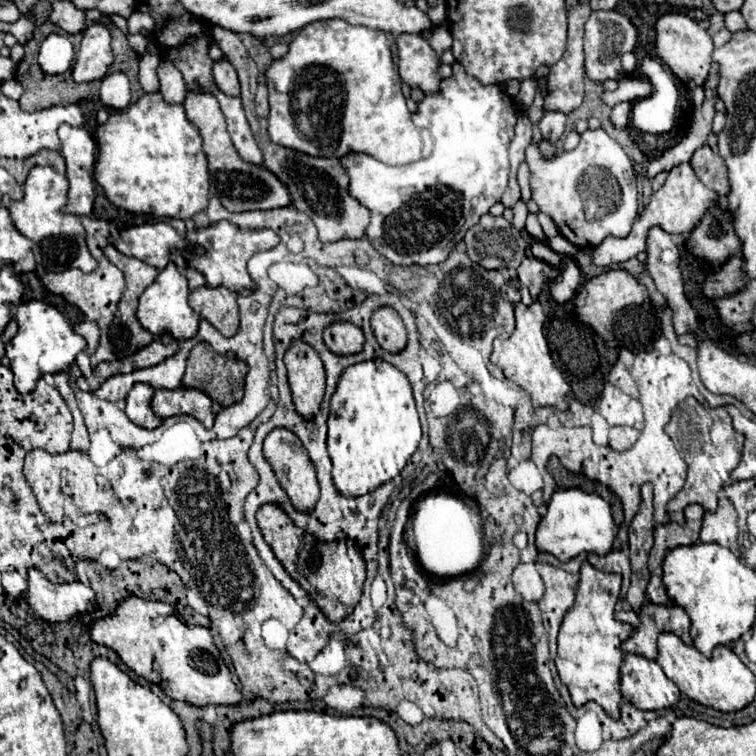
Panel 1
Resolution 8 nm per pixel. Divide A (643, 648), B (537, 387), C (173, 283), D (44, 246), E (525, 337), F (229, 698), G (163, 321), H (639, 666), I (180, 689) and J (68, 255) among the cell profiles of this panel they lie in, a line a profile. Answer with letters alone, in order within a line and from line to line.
A
B E
C G
D J
F I
H

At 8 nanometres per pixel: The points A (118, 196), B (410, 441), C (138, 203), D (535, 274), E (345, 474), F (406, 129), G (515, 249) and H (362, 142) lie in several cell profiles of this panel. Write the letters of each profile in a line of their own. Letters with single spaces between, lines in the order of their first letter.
A C
B E
D
F H
G

